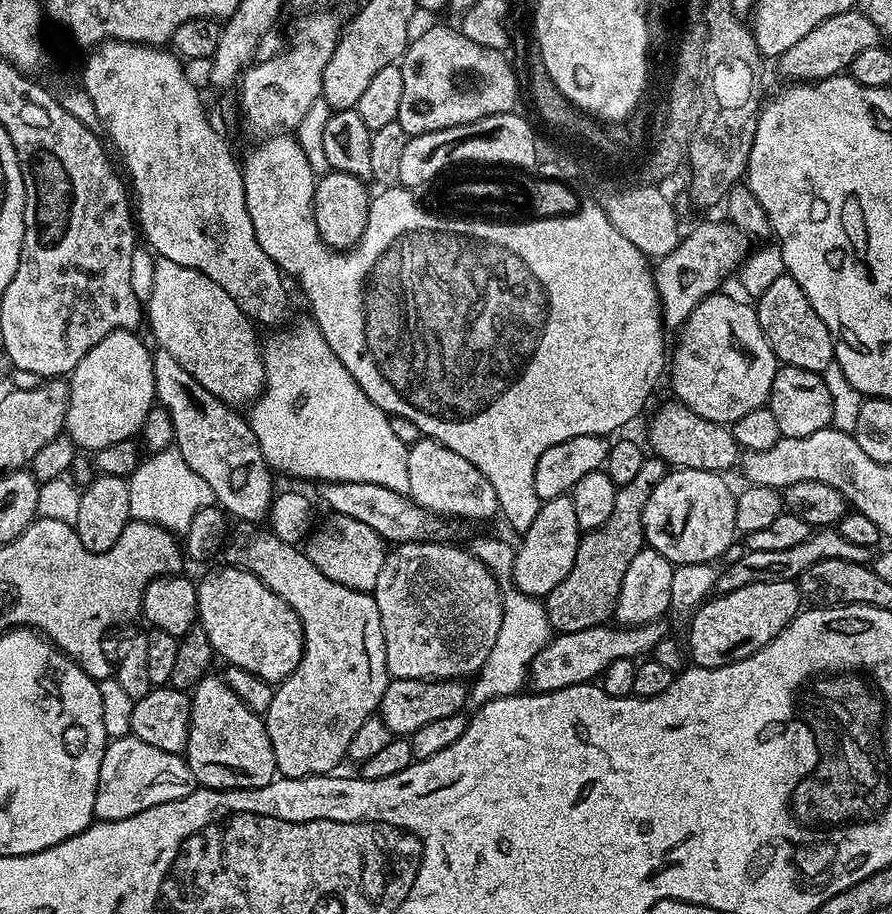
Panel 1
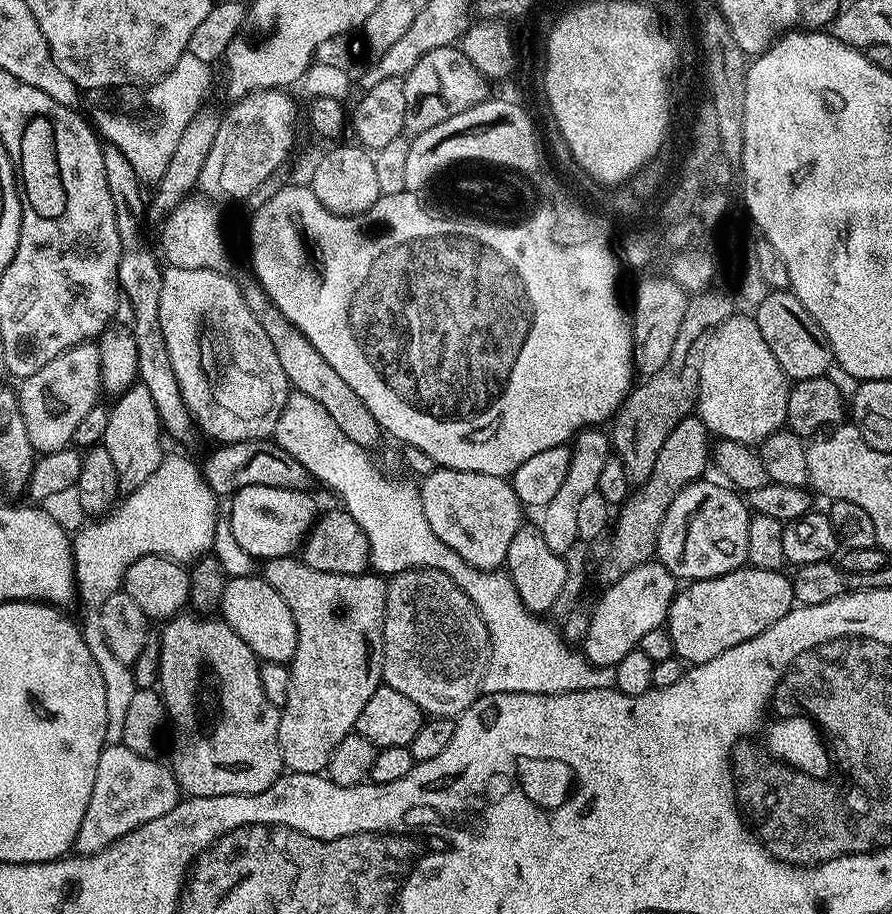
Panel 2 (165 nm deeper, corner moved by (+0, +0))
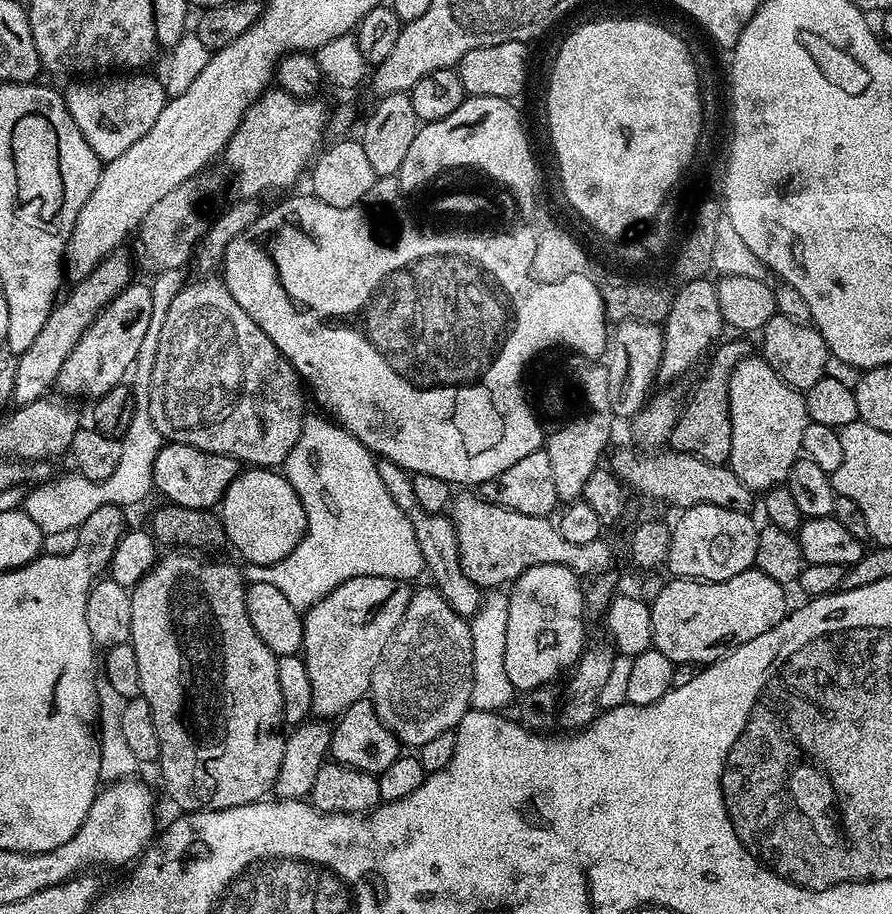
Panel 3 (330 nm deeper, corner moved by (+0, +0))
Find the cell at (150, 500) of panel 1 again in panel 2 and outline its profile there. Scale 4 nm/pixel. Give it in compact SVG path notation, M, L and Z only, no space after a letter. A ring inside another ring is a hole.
M165 455L164 460L138 486L138 490L127 493L115 509L113 514L105 515L95 522L85 523L79 532L71 537L72 557L74 558L74 574L76 575L76 591L79 603L84 603L88 613L82 619L82 631L86 646L90 646L90 654L94 654L94 662L98 662L98 670L102 670L102 682L106 682L106 714L108 715L108 744L118 744L122 741L122 726L126 723L126 710L130 706L130 698L134 698L137 686L134 682L134 674L129 665L116 657L106 642L106 634L100 629L99 610L102 602L110 598L110 594L121 591L126 570L138 558L143 556L168 556L177 560L179 564L191 565L193 560L209 555L213 551L212 543L216 540L216 503L218 497L210 490L210 486L204 481L204 473L192 460L184 456Z

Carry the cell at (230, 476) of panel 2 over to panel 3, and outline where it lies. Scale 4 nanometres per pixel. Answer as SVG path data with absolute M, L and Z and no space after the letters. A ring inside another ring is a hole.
M168 442L160 449L158 458L154 458L152 483L155 491L165 496L163 499L167 503L212 510L224 499L230 482L234 482L241 471L240 461L226 454L210 454L194 446Z

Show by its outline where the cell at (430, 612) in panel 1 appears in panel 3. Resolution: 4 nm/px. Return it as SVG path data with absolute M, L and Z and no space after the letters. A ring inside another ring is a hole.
M434 586L416 588L404 620L394 630L378 666L374 666L370 699L378 718L392 731L401 745L418 750L430 738L451 732L472 708L472 675L474 674L474 628L450 606L450 602Z

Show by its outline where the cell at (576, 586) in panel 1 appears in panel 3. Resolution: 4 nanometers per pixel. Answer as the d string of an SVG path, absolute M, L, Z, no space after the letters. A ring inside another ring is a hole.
M725 339L711 353L712 365L708 373L696 384L692 397L681 407L680 417L672 431L671 447L677 452L688 452L711 464L727 465L730 454L730 402L728 401L728 383L730 374L750 354L747 339Z

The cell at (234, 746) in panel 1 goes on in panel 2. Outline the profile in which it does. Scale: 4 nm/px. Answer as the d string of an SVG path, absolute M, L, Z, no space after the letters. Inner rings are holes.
M208 614L174 616L161 628L164 629L158 637L158 691L170 721L170 767L181 793L188 798L239 798L269 791L285 771L278 746L281 709L274 707L270 698L266 698L266 690L262 690L261 661L254 650L234 634L223 618L213 618Z

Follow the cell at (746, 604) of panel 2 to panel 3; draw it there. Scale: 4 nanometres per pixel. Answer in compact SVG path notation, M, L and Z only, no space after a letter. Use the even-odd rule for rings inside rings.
M755 566L746 569L742 574L734 574L734 578L725 580L705 582L672 578L669 581L669 584L656 597L651 597L650 607L653 645L659 652L666 654L666 658L670 658L673 665L713 664L732 649L750 642L750 638L758 638L758 634L766 634L766 630L778 626L778 622L782 622L790 611L790 603L788 604L787 598L784 597L785 585L774 582L774 578L762 574Z

